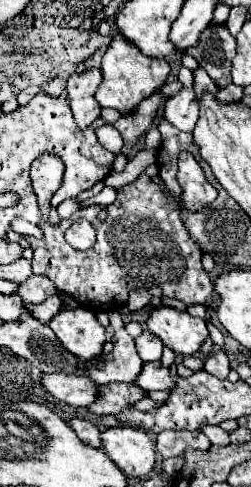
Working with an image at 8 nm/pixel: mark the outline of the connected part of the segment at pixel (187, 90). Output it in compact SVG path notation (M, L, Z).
M182 66L178 80L182 82L182 90L178 96L172 96L166 102L164 118L178 130L192 132L199 117L198 100L194 98L194 76L188 68Z

